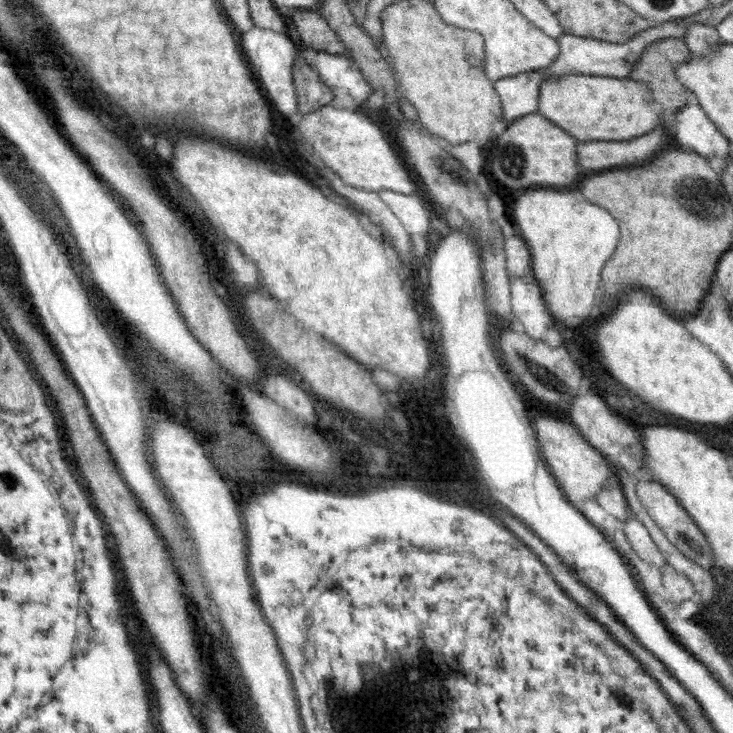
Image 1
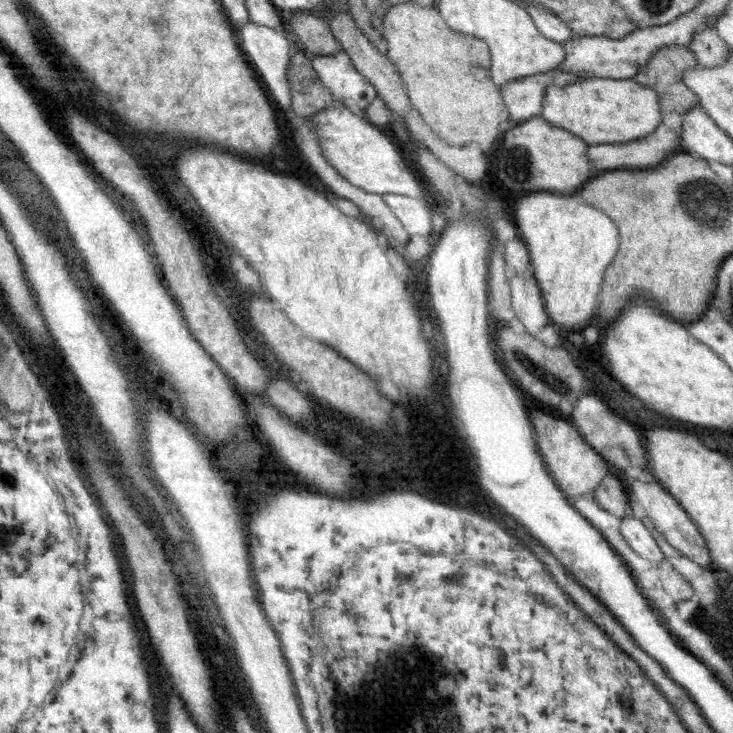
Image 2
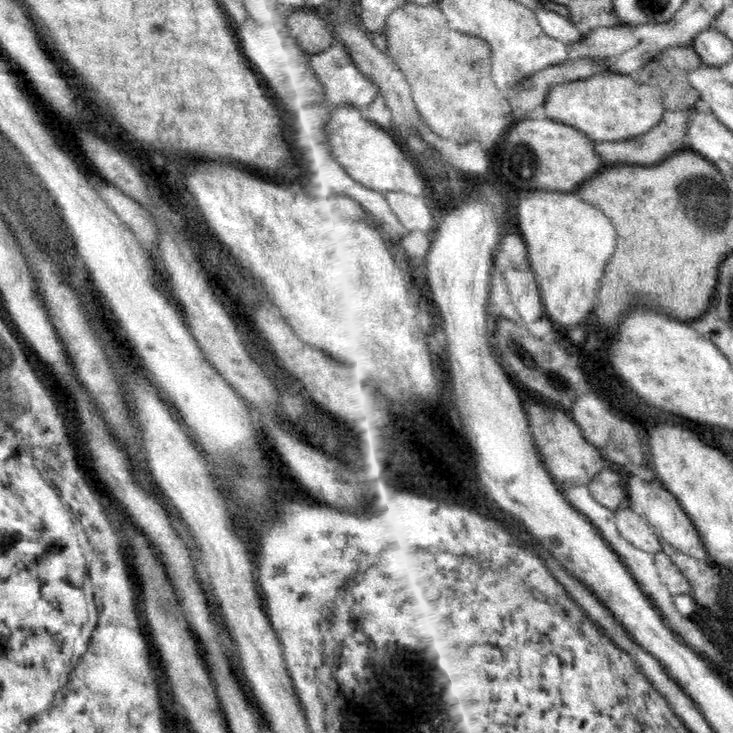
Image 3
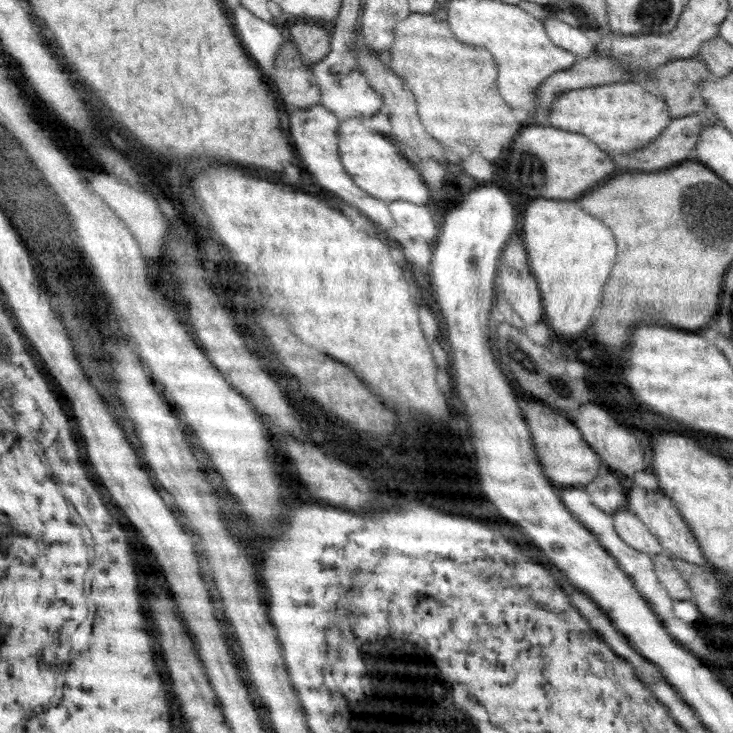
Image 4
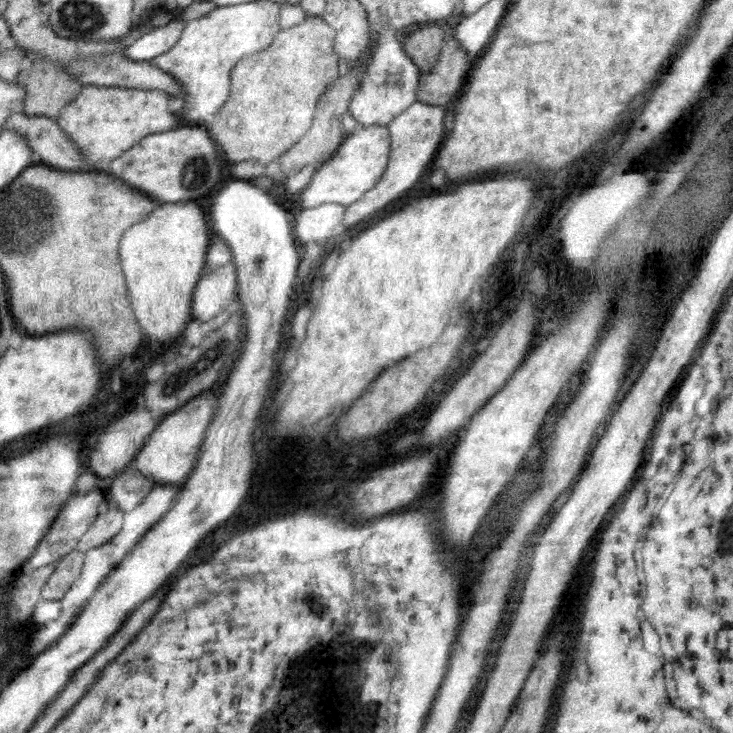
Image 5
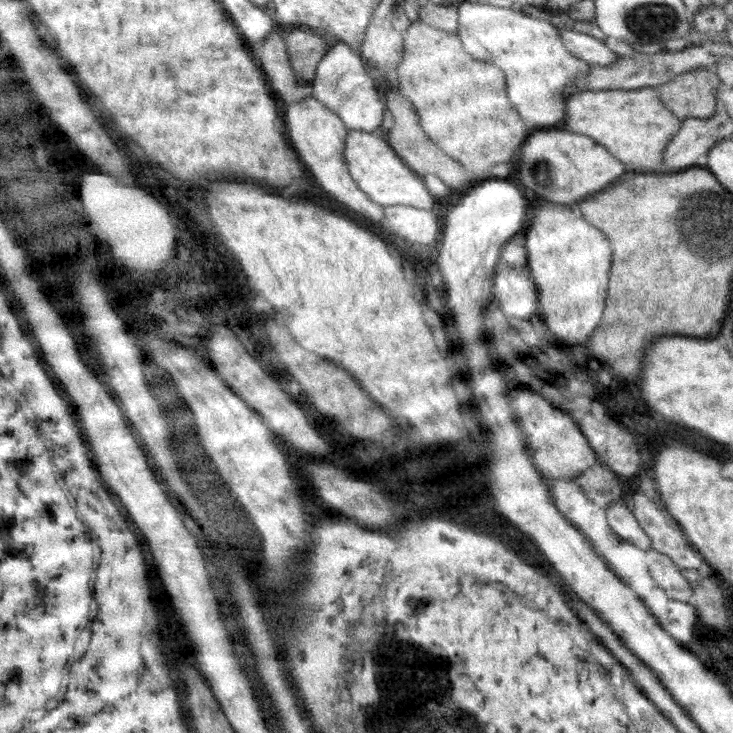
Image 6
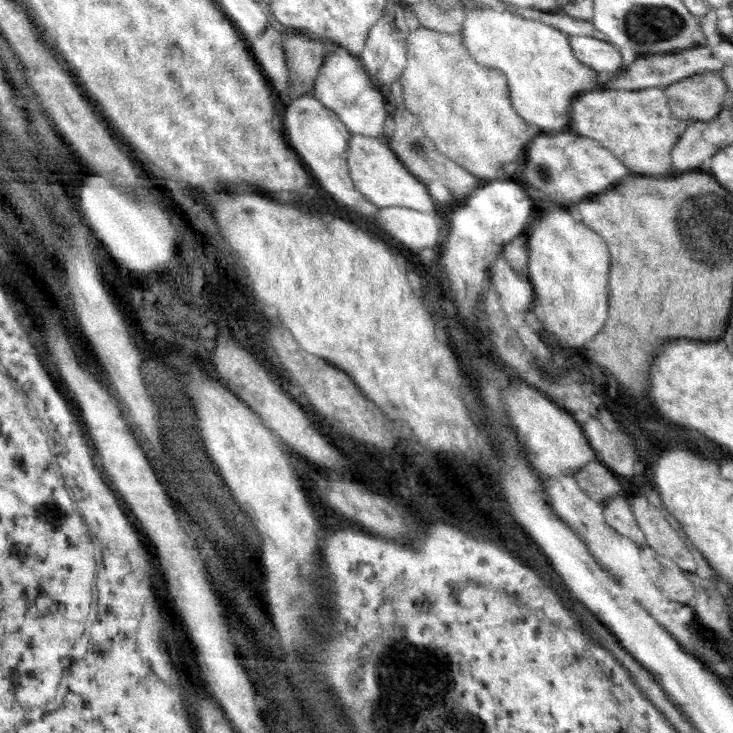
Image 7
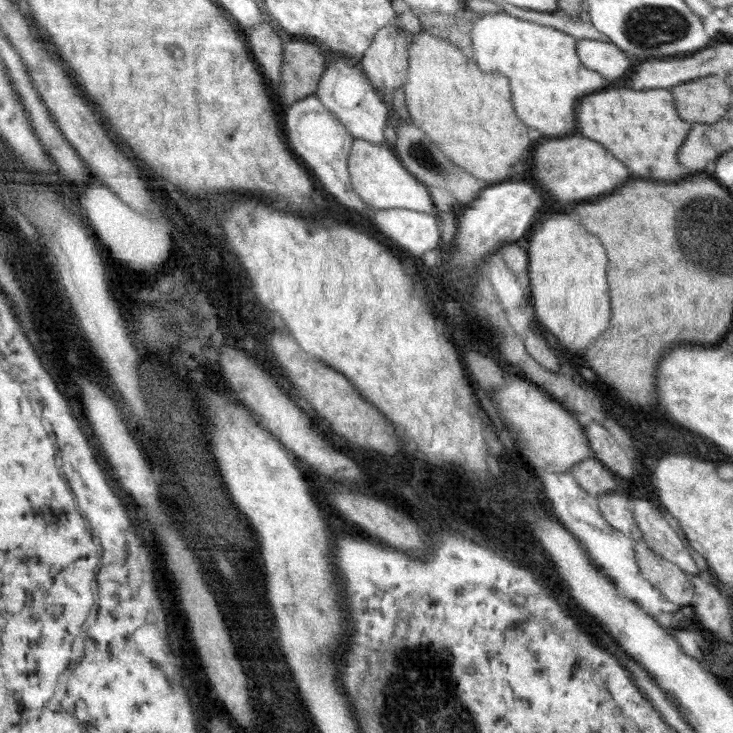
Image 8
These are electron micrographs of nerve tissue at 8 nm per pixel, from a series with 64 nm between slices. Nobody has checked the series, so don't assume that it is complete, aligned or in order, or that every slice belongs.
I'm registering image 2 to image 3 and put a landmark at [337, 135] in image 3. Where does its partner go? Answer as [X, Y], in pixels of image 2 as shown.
[339, 141]

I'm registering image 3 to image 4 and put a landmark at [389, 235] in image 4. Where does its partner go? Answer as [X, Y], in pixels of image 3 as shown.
[387, 229]

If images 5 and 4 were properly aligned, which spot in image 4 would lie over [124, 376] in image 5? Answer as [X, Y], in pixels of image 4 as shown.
[608, 376]

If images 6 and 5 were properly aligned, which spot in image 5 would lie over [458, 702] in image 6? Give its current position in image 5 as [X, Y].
[274, 702]

